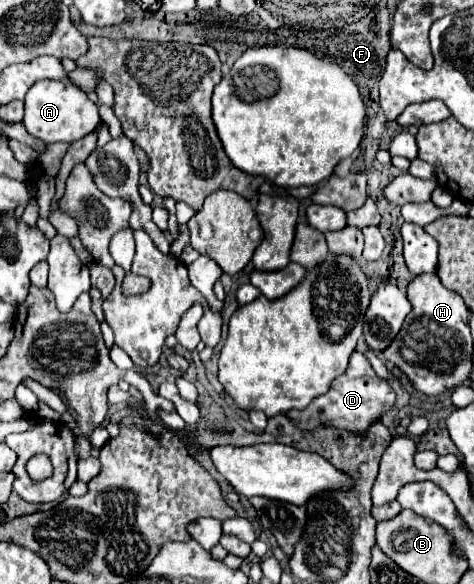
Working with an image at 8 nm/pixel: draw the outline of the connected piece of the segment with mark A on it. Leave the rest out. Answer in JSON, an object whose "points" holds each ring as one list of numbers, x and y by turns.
{"points":[[40,80,36,82,26,98,24,98,26,110,24,110,24,128,44,140,46,144,50,142,76,142,80,138,84,138,88,132,92,132,96,128,96,124,100,122,98,116,98,106,84,94,80,92,76,86,72,86,70,82,62,80]]}

